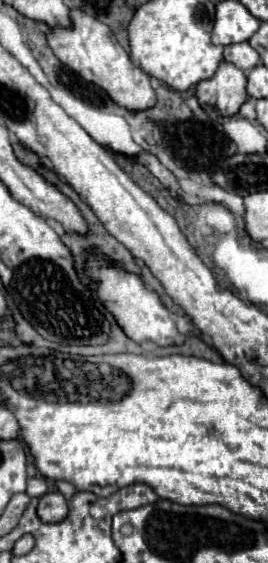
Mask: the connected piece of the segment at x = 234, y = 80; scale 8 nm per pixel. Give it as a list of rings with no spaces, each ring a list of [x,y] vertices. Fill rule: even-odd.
[[[222,61],[214,73],[212,81],[206,87],[206,81],[198,83],[198,95],[202,95],[202,101],[212,103],[222,117],[236,115],[240,105],[246,101],[246,73],[238,69],[232,63]]]

